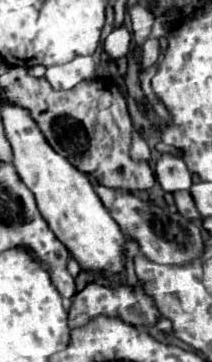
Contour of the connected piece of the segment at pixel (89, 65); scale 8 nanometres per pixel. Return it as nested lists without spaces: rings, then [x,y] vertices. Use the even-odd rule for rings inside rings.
[[[75,56],[67,64],[49,66],[45,78],[49,80],[49,84],[55,90],[69,90],[69,88],[77,86],[83,80],[97,78],[97,74],[95,74],[95,62],[93,62],[91,56]]]

